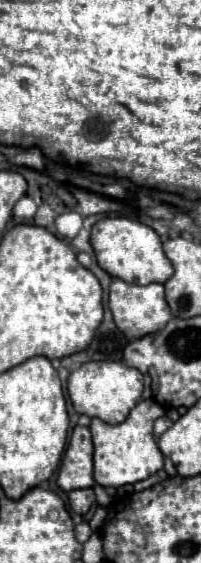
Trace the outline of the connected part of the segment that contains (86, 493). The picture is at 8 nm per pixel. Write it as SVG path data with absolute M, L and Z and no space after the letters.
M82 488L82 490L72 490L68 493L68 504L71 510L78 514L88 514L90 508L94 506L96 496L92 488Z

